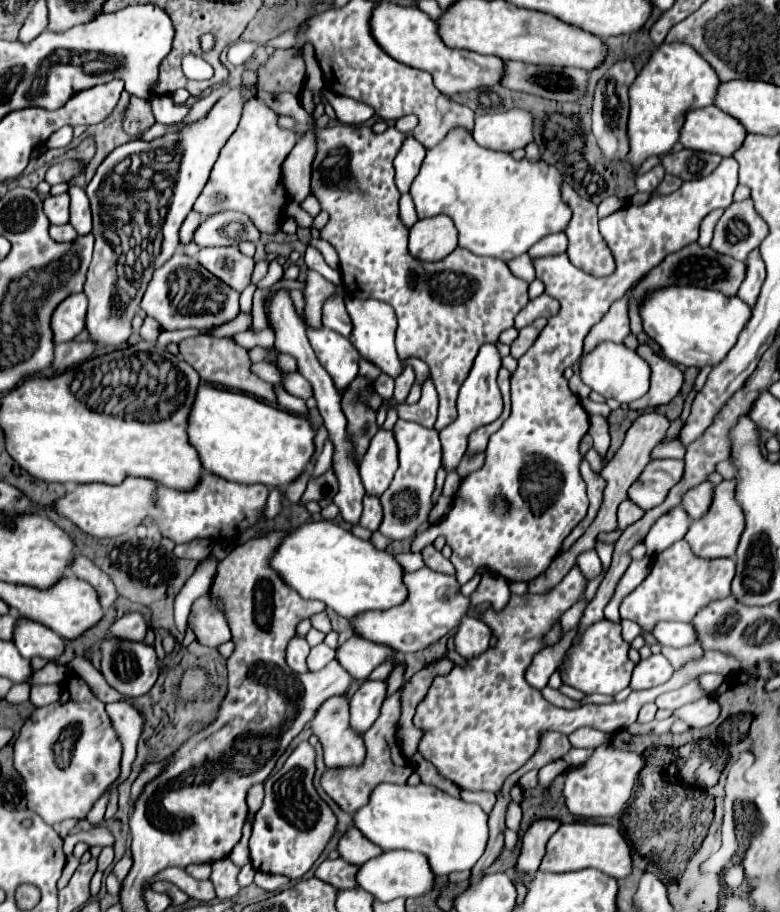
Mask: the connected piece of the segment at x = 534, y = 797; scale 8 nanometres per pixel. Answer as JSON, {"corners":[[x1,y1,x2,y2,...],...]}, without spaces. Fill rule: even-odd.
{"corners":[[565,773,560,774,550,785,548,790,542,792,542,788,534,790,524,790,524,802,522,802,522,828,518,831,520,839,526,834,526,830,532,826,532,822,542,820,542,818,552,818,560,822,574,822,578,820,566,810,564,796,562,794,564,787]]}

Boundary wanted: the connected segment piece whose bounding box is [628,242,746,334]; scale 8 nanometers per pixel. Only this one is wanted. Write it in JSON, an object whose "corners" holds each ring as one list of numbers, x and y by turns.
{"corners":[[696,242,694,244,688,244,686,248,674,252,674,254,668,254,660,266,652,268,646,276,642,276,642,280,636,284,632,296,630,296,630,302,628,302,628,314,630,314,630,328,632,328,632,334,638,334,642,330,642,322,640,322,640,312,638,308,644,304,644,300,656,292,658,288,668,288,668,286,700,286,700,288,712,288,712,290,718,290,718,292,724,292,726,296,734,296,738,292,738,286,742,284,744,280,744,274,746,274,746,264,744,262,738,262,730,256,724,256,724,254,718,254,714,252,712,248,702,248,698,246]]}

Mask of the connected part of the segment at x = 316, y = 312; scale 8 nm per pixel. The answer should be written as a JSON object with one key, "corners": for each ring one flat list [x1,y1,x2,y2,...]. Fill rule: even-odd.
{"corners":[[308,270,306,282,304,282,304,296,306,296,306,308,304,308,304,320,310,328,322,328,322,304,324,300,336,292,334,284,322,278,318,272]]}

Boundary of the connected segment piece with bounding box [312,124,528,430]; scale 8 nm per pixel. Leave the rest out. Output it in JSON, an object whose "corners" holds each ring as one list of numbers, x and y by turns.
{"corners":[[334,126,334,128,318,128,318,154,316,154,316,160,312,162,312,192,314,196,320,200,322,208,330,214,330,220,328,224,320,230,320,238,330,242,338,256,340,256,340,272,342,272,342,284,344,284,344,290,348,296,354,296,354,298,374,298,374,300,382,300,382,296,390,296,388,302,390,306,394,308,396,312,396,318,398,318,398,330,396,330,396,350,398,350,398,356,400,360,408,358,408,356,416,356,420,360,424,360,432,372,432,380,436,384,436,390,438,390,438,396,440,396,440,410,438,410,438,420,434,424,436,430,442,430,446,428,450,422,454,422,454,402,456,402,456,392,458,392,458,386,464,382,464,378,468,376,470,368,472,368,473,361,478,354,478,348,484,344,484,342,496,343,498,336,502,330,506,328,512,328,514,326,514,318,516,314,528,304,528,284,518,280,506,262,502,260,494,260,494,258,484,258,484,256,476,256,472,252,466,252,464,248,456,248,450,256,446,256,444,260,440,262,420,262,416,258,412,258,408,254,408,230,400,224,398,220,398,198,400,198,400,192,394,184,394,166,392,166,392,160,400,148,404,140,404,134,398,132,394,126,390,126,386,132,382,134,374,134,370,130,370,126]]}

